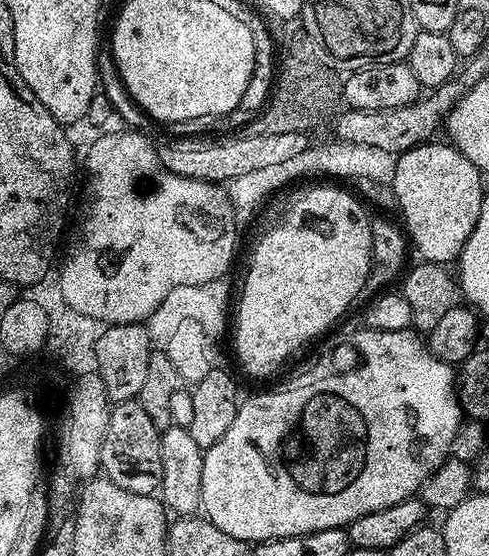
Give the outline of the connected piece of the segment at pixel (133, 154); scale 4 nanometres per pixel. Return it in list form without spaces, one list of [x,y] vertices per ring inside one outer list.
[[[119,129],[119,130],[120,130],[120,131],[112,131],[112,130],[109,130],[109,131],[108,131],[108,132],[107,132],[107,133],[104,133],[104,134],[108,134],[108,133],[109,133],[109,135],[104,135],[104,136],[102,136],[102,137],[101,137],[101,139],[96,139],[96,140],[94,140],[94,141],[93,141],[93,143],[92,143],[92,148],[90,148],[90,149],[89,149],[89,151],[88,151],[88,171],[89,171],[89,173],[90,173],[90,174],[92,174],[92,176],[90,176],[90,177],[89,177],[89,179],[88,179],[88,184],[86,184],[86,185],[85,185],[85,187],[84,187],[84,220],[82,220],[82,221],[81,221],[81,223],[80,223],[80,236],[78,236],[78,237],[77,237],[77,239],[76,239],[76,240],[74,240],[74,241],[73,241],[73,243],[72,243],[72,248],[70,248],[70,249],[69,249],[69,251],[68,251],[68,260],[66,260],[66,261],[65,261],[65,263],[64,263],[64,264],[62,264],[62,265],[61,265],[61,267],[60,267],[60,283],[58,283],[58,289],[59,289],[59,291],[60,291],[60,292],[61,292],[61,293],[62,293],[62,297],[63,297],[63,298],[64,298],[64,299],[65,299],[65,303],[66,303],[66,305],[68,305],[68,306],[69,306],[69,307],[70,307],[70,309],[74,309],[74,310],[77,310],[77,311],[78,311],[78,313],[82,313],[82,314],[84,314],[84,315],[85,315],[85,316],[86,316],[86,317],[88,317],[88,318],[97,318],[97,319],[98,319],[98,321],[100,321],[100,322],[102,322],[102,323],[105,323],[105,324],[107,324],[107,325],[115,325],[115,324],[117,324],[117,323],[144,323],[144,322],[145,322],[145,321],[146,321],[146,320],[147,320],[147,319],[149,319],[149,317],[150,317],[150,316],[151,316],[151,315],[152,315],[152,314],[154,314],[154,313],[155,313],[155,311],[156,311],[156,310],[158,310],[158,309],[159,309],[159,306],[160,306],[160,305],[162,305],[162,303],[163,303],[163,299],[164,299],[164,298],[165,298],[165,297],[166,297],[166,295],[167,295],[167,294],[168,294],[168,293],[170,293],[170,291],[171,291],[171,290],[172,290],[172,289],[174,289],[174,288],[175,288],[175,287],[176,287],[176,286],[200,286],[200,285],[202,285],[202,284],[203,284],[203,283],[208,283],[208,282],[214,282],[214,281],[215,281],[215,280],[216,280],[216,279],[223,279],[223,278],[225,278],[225,276],[227,276],[227,275],[228,275],[228,273],[227,273],[227,271],[228,271],[228,266],[230,266],[230,265],[231,265],[231,263],[232,263],[232,258],[234,258],[234,257],[235,257],[235,255],[236,255],[236,219],[235,219],[235,217],[236,217],[236,218],[237,218],[237,216],[236,216],[236,215],[235,215],[235,214],[234,214],[234,208],[233,208],[233,205],[232,205],[232,202],[231,202],[231,200],[230,200],[230,199],[229,199],[229,192],[228,192],[228,191],[227,191],[227,190],[225,190],[225,188],[224,188],[224,187],[223,187],[223,186],[221,186],[221,184],[219,184],[219,183],[209,183],[209,182],[208,182],[208,181],[206,181],[206,180],[194,180],[194,179],[191,179],[191,178],[190,178],[190,177],[184,177],[184,176],[179,176],[179,175],[178,175],[178,173],[174,173],[174,172],[171,172],[171,171],[170,171],[170,169],[168,169],[168,168],[166,168],[166,167],[164,167],[164,165],[163,165],[163,162],[162,162],[162,160],[160,160],[160,156],[159,156],[159,154],[157,154],[157,152],[156,152],[156,151],[155,151],[155,150],[154,150],[154,149],[153,149],[153,152],[152,152],[152,147],[151,147],[151,145],[150,145],[150,144],[148,144],[148,138],[149,138],[149,136],[148,136],[148,135],[147,135],[147,134],[144,134],[144,133],[141,133],[141,132],[139,132],[139,131],[134,131],[134,130],[131,130],[131,129]]]

